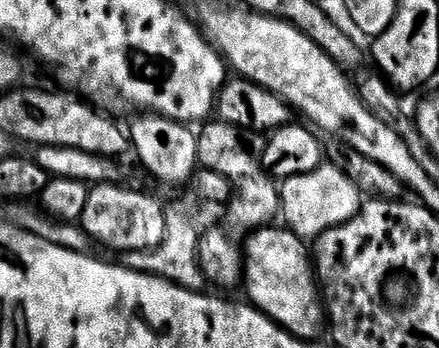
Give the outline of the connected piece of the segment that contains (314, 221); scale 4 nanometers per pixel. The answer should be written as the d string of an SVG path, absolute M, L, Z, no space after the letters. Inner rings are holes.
M321 165L312 172L290 176L279 184L280 210L287 230L300 239L314 241L331 227L353 219L361 209L362 198L356 183L340 167ZM288 222L288 223L287 223Z

